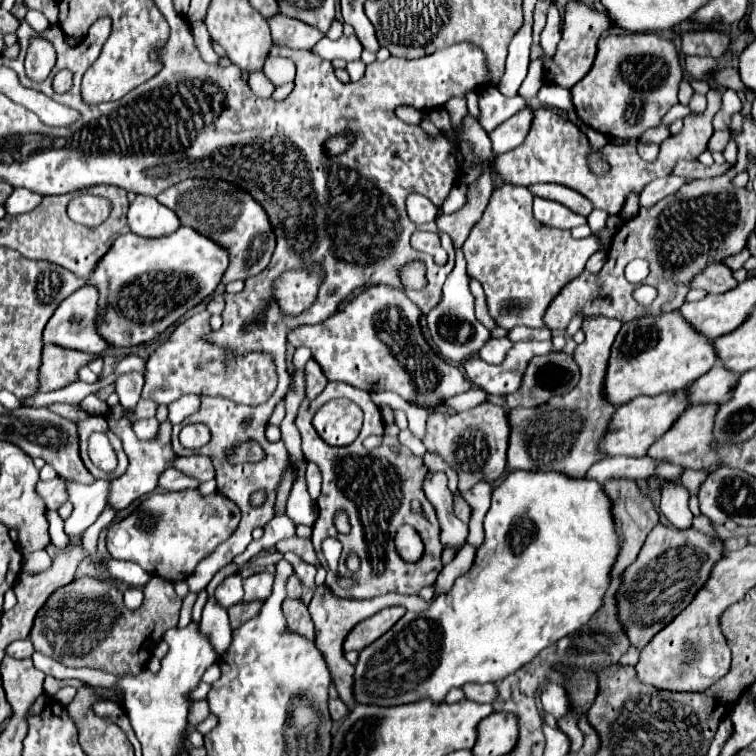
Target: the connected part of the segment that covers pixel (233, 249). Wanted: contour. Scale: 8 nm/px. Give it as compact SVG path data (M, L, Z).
M183 180L167 190L163 190L157 200L171 208L183 226L191 226L205 238L211 238L215 244L227 248L229 266L221 278L221 286L233 280L247 280L261 270L271 260L275 248L275 236L271 224L267 224L267 216L263 216L263 208L247 196L247 192L237 190L233 184L221 180Z

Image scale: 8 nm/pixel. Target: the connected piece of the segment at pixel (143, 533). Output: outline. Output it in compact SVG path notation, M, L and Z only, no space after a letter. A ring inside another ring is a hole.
M193 490L157 492L157 498L145 498L127 518L107 530L107 552L119 560L133 560L149 574L165 580L185 580L195 572L199 560L209 556L225 542L239 524L239 508L215 494L199 496Z

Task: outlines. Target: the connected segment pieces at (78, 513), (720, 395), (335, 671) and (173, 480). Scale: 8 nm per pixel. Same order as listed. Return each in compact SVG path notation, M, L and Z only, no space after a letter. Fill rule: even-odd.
M63 478L69 500L73 502L75 510L73 514L65 520L65 534L69 538L81 538L83 532L97 520L97 516L105 508L105 498L107 498L107 480L97 480L91 486L73 482Z
M719 362L701 378L697 378L687 388L689 404L721 404L731 396L731 388L735 388L735 380L739 376L731 376L725 368L719 368Z
M319 586L311 604L309 604L309 612L311 612L311 618L315 622L315 646L321 650L325 662L327 662L327 668L331 672L331 680L339 692L339 698L349 706L353 708L355 702L351 700L351 672L353 672L353 664L349 664L343 656L343 642L347 638L347 634L365 618L377 614L379 610L387 608L387 606L397 606L397 594L383 594L379 598L371 598L371 600L347 600L347 598L337 598L329 592L327 586Z
M167 468L157 480L157 488L161 490L185 490L185 488L197 488L197 486L199 486L197 480L181 474L175 468Z

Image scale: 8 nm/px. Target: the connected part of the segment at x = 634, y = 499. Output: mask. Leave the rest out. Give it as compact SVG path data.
M611 480L603 490L611 500L619 552L639 552L647 534L659 522L653 502L639 492L633 480Z

